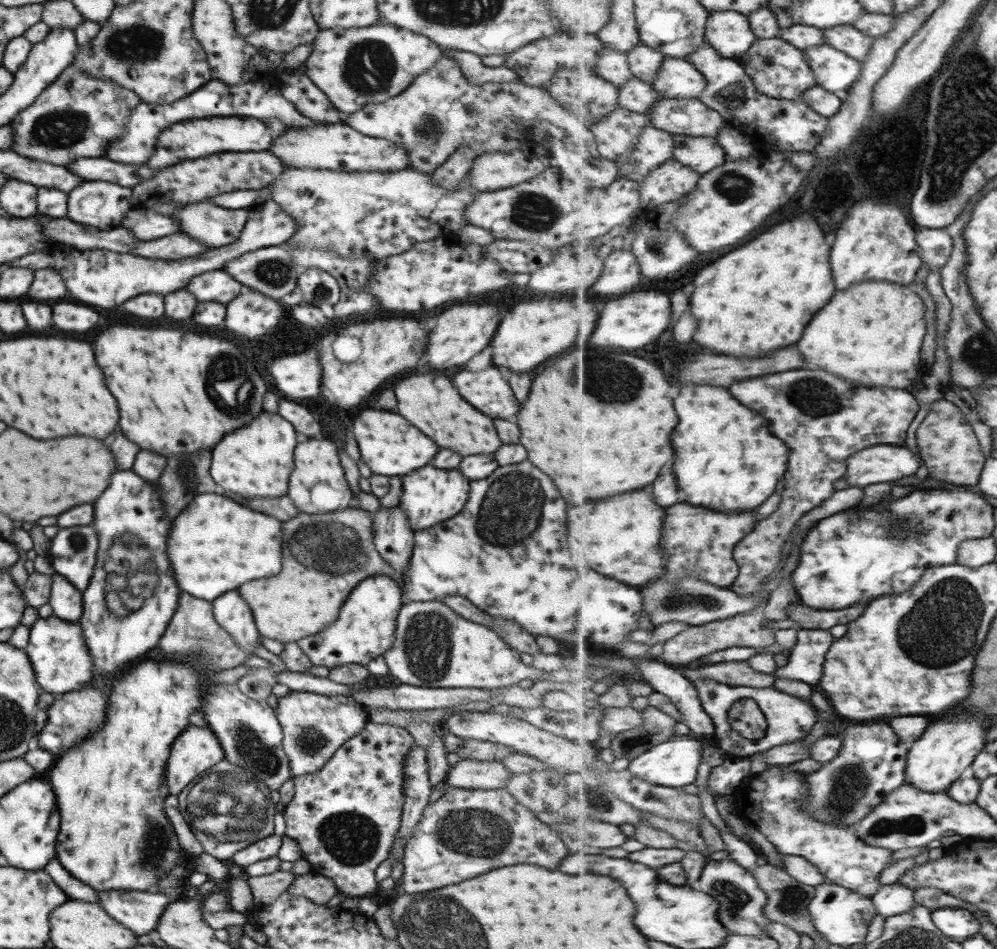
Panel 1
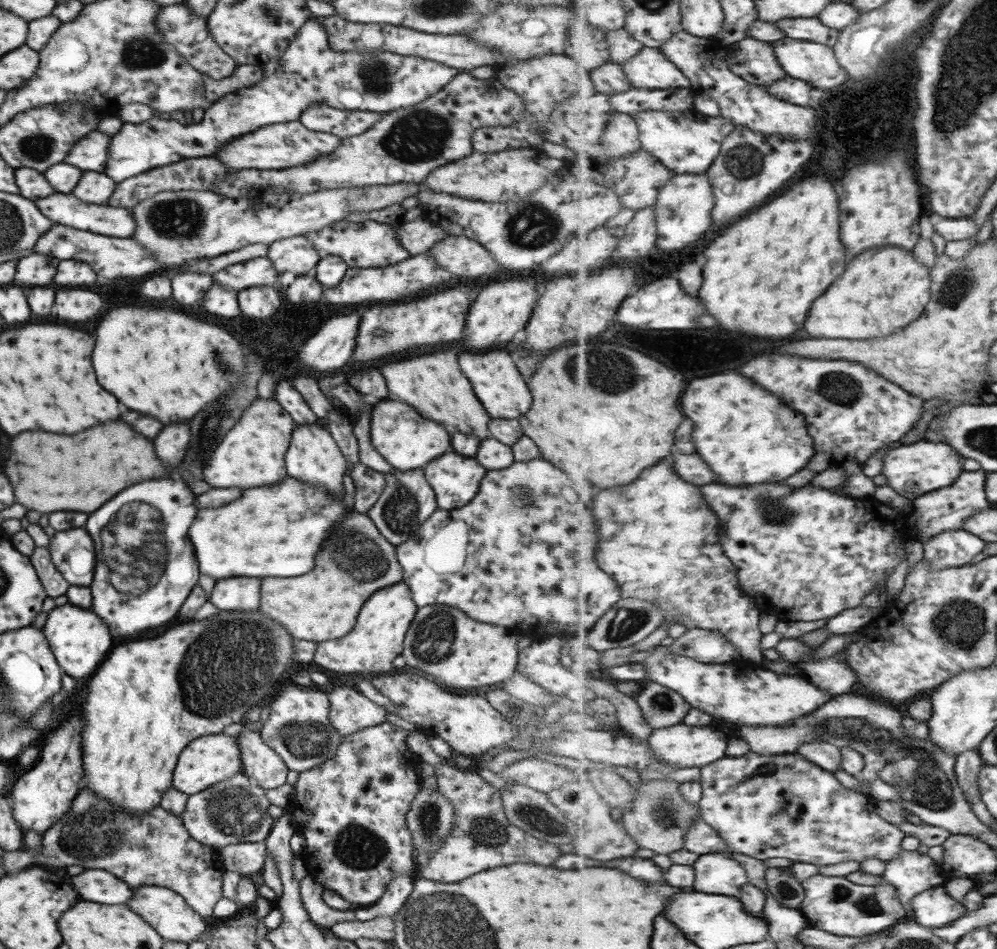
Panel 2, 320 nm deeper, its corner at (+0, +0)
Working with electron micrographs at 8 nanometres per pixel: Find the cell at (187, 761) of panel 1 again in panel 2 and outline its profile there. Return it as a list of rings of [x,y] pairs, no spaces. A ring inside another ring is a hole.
[[[209,734],[191,740],[177,758],[177,766],[172,772],[171,787],[183,794],[197,794],[209,786],[233,776],[242,768],[240,750],[236,737],[224,734]]]

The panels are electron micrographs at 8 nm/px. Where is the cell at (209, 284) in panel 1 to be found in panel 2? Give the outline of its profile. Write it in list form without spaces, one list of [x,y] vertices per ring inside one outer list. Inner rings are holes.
[[[265,256],[230,264],[213,274],[213,282],[225,286],[227,290],[243,290],[261,284],[273,284],[276,275],[271,261]]]

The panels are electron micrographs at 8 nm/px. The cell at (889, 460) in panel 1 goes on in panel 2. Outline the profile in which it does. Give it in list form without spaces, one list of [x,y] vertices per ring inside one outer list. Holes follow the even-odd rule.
[[[919,440],[911,446],[901,446],[901,448],[891,450],[885,460],[883,474],[889,478],[889,484],[897,492],[901,494],[909,492],[911,496],[905,496],[905,498],[915,500],[927,492],[951,486],[964,471],[962,463],[962,456],[955,447],[951,448],[949,443],[933,444],[927,440]]]

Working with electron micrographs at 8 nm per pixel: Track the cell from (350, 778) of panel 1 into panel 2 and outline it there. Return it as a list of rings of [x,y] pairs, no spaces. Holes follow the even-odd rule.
[[[385,721],[342,737],[330,759],[298,773],[294,793],[283,808],[304,838],[305,846],[299,856],[306,862],[307,875],[347,900],[352,908],[376,903],[394,876],[410,875],[416,867],[405,813],[421,788],[421,780],[415,769],[418,760],[405,745],[407,733]]]

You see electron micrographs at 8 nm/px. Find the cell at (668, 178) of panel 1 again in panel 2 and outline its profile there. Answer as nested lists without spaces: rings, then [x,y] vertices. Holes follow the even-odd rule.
[[[639,149],[634,155],[607,159],[601,154],[588,150],[581,168],[594,179],[595,183],[612,188],[619,196],[623,207],[639,210],[657,203],[657,194],[677,174],[659,162],[650,152]]]

